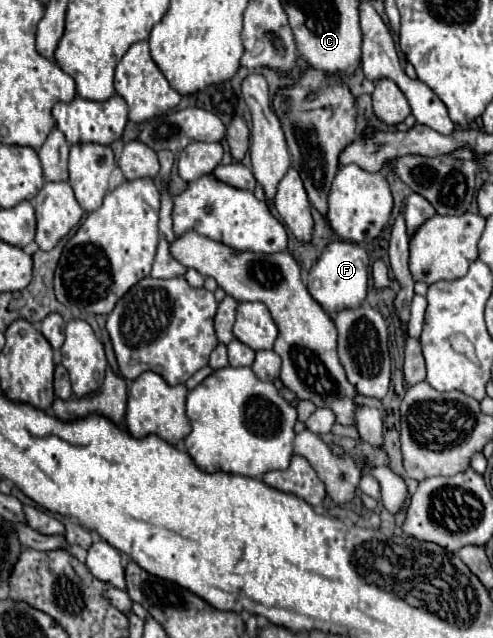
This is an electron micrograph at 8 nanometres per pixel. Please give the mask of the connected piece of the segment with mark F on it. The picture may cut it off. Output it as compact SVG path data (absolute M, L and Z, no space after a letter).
M331 242L323 248L319 260L313 264L309 278L307 278L307 288L309 294L313 296L315 302L321 304L321 308L329 314L335 316L341 310L347 308L359 308L367 296L367 276L369 276L369 258L367 252L357 246L355 242Z

